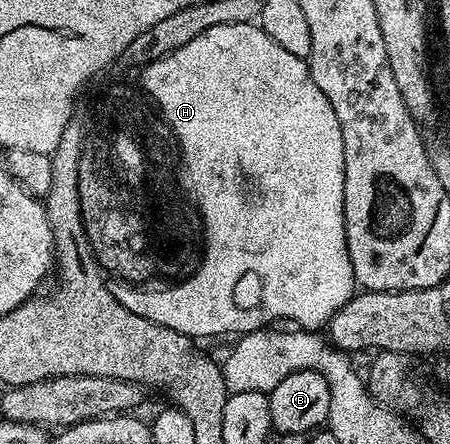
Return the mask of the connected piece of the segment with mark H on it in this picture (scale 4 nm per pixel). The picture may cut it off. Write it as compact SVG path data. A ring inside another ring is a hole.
M230 24L230 25L229 25L229 26L213 26L213 30L205 30L205 34L197 34L197 38L193 38L193 42L188 42L188 44L186 44L186 45L185 45L185 46L181 46L181 50L177 50L177 51L176 51L176 52L174 52L174 53L173 53L173 54L169 54L169 55L168 55L168 56L163 56L163 57L161 57L161 58L160 58L160 60L153 60L153 61L151 61L151 63L150 63L150 64L148 64L148 65L146 65L146 66L143 66L143 67L140 67L140 68L139 68L139 69L138 69L138 72L139 72L139 77L137 77L137 78L136 78L136 80L135 80L135 81L131 81L131 80L126 80L126 78L125 78L125 77L123 77L123 76L111 76L111 77L109 77L109 78L108 78L108 80L103 80L103 79L104 79L104 78L99 78L99 79L96 79L96 80L95 80L95 81L94 81L94 82L91 82L91 83L88 83L88 84L87 84L87 85L86 85L86 87L84 87L84 88L83 88L83 89L82 89L82 91L80 91L80 93L79 93L79 95L78 95L78 96L77 96L77 97L76 97L76 99L75 99L75 103L74 103L74 104L73 104L73 105L72 105L72 108L71 108L71 114L85 114L85 128L87 128L87 141L85 141L85 154L83 154L83 156L81 156L81 211L80 211L80 221L81 221L81 228L82 228L82 229L83 229L83 230L85 230L85 234L86 234L86 235L87 235L87 240L88 240L88 242L90 242L90 243L91 243L91 249L92 249L92 250L93 250L93 262L97 262L97 266L98 266L98 267L99 267L99 273L100 273L100 274L101 274L101 278L102 278L102 279L103 279L103 281L104 281L104 282L105 282L105 286L106 286L106 287L107 287L107 289L108 289L108 290L109 290L109 294L113 294L113 298L117 298L117 302L121 302L121 306L125 306L125 310L133 310L133 314L141 314L141 318L149 318L149 322L153 322L153 323L154 323L154 324L156 324L156 325L157 325L157 326L165 326L165 327L166 327L166 328L168 328L168 329L169 329L169 330L177 330L177 331L178 331L178 332L180 332L180 333L181 333L181 334L185 334L185 335L186 335L186 336L190 336L190 337L192 337L192 338L198 338L198 336L223 336L223 335L225 335L225 334L226 334L226 332L235 332L235 333L234 333L234 334L246 334L246 333L249 333L249 332L255 332L255 331L257 331L257 330L258 330L258 329L259 329L259 328L266 328L266 327L268 327L268 326L271 326L271 325L274 325L274 324L275 324L275 323L276 323L276 322L279 322L279 321L275 321L275 320L292 320L292 322L293 322L293 323L295 323L295 324L292 324L292 325L295 325L295 326L298 326L298 327L299 327L299 328L300 328L300 329L303 329L303 330L319 330L319 329L322 329L322 327L321 327L321 326L322 326L322 324L323 324L323 327L324 327L324 326L327 326L327 325L330 325L330 322L331 322L331 319L332 319L332 318L334 318L334 317L335 317L335 315L336 315L336 314L337 314L337 310L341 310L341 306L345 306L345 305L346 305L346 304L347 304L347 303L349 303L349 301L350 301L350 300L351 300L351 297L352 297L352 296L354 296L354 295L356 295L356 292L357 292L357 285L356 285L356 283L355 283L355 275L354 275L354 274L353 274L353 262L349 262L349 250L348 250L348 249L347 249L347 235L346 235L346 234L345 234L345 218L344 218L344 217L343 217L343 199L344 199L344 198L345 198L345 154L344 154L344 153L343 153L343 143L342 143L342 142L341 142L341 130L340 130L340 129L339 129L339 123L338 123L338 122L337 122L337 114L333 114L333 106L329 106L329 102L328 102L328 101L327 101L327 99L326 99L326 98L325 98L325 94L321 94L321 90L317 90L317 86L316 86L316 85L315 85L315 83L314 83L314 82L313 82L313 78L312 78L312 77L311 77L311 73L310 73L310 71L309 71L309 64L308 64L308 61L307 61L307 60L306 60L306 59L303 59L303 58L300 58L300 57L297 57L297 56L294 56L294 55L293 55L293 54L289 54L289 50L281 50L281 46L277 46L277 42L273 42L273 41L272 41L272 40L271 40L271 39L270 39L270 38L268 38L268 37L267 37L267 35L266 35L266 34L265 34L265 33L264 33L264 32L263 32L263 29L262 29L262 28L260 28L260 27L258 27L258 26L256 26L256 25L255 25L255 24ZM146 280L183 280L183 281L181 281L181 282L180 282L180 284L175 284L175 285L173 285L173 286L172 286L172 288L134 288L134 286L133 286L133 285L131 285L131 284L143 284L143 283L145 283L145 282L146 282Z

